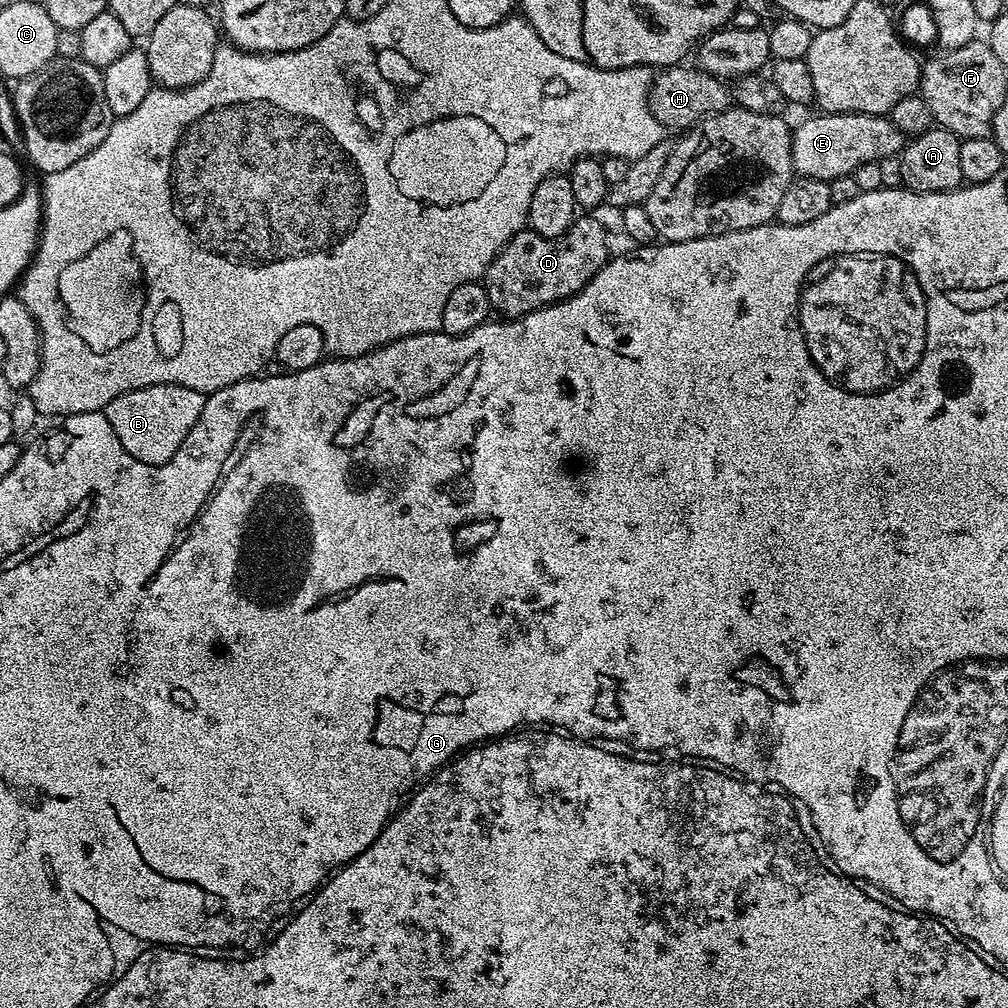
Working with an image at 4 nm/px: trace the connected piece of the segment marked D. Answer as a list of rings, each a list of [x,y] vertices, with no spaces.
[[[577,215],[570,230],[566,230],[566,234],[562,234],[558,238],[542,238],[542,234],[531,230],[514,234],[514,238],[510,238],[510,242],[506,242],[506,246],[497,254],[494,262],[490,262],[487,272],[482,277],[484,289],[492,303],[493,313],[501,312],[499,314],[501,317],[517,320],[518,317],[530,314],[534,310],[542,310],[546,306],[578,295],[594,278],[594,274],[598,274],[598,270],[602,270],[602,266],[610,259],[608,232],[604,229],[603,222],[595,220],[592,216],[595,215]]]

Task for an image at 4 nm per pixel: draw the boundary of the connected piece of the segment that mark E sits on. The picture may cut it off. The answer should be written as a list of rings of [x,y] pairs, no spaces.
[[[861,112],[815,115],[792,128],[792,170],[797,177],[830,181],[839,176],[851,176],[866,162],[879,162],[904,151],[906,133],[887,115]]]

